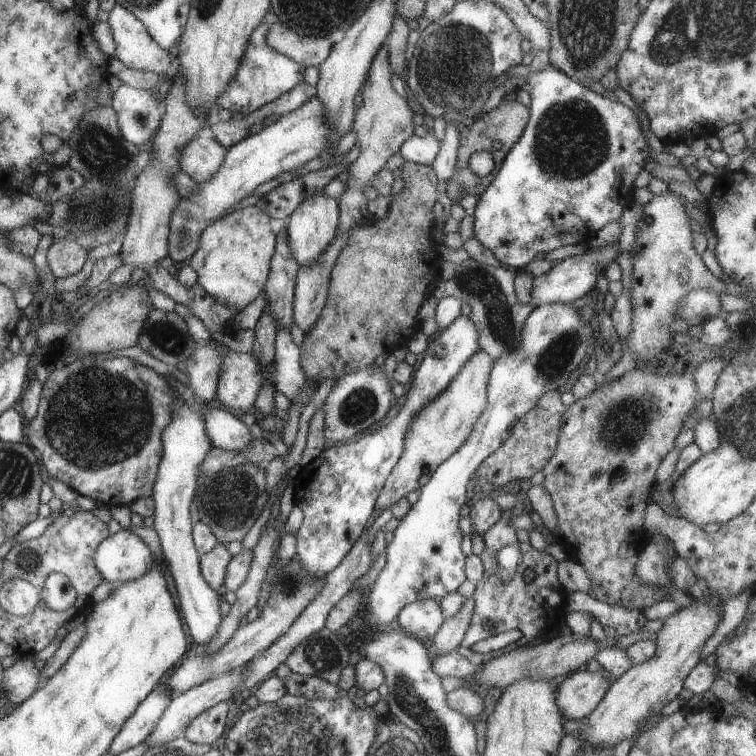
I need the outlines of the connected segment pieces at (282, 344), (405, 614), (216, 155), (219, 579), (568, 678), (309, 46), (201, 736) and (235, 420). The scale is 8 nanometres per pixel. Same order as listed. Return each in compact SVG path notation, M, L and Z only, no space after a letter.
M289 328L276 330L274 338L274 357L271 366L271 379L276 392L290 401L308 383L301 364L299 348L291 340Z
M421 599L406 604L396 617L400 630L419 641L431 638L444 621L439 603L433 599Z
M191 138L177 156L179 171L187 174L196 183L207 182L219 168L227 149L215 142L215 138Z
M217 543L209 552L200 556L200 573L211 590L221 592L226 566L231 557L223 543Z
M573 671L558 680L555 704L567 720L585 718L605 696L609 685L599 673Z
M279 21L267 26L267 32L265 32L265 42L269 48L273 48L275 52L288 56L297 62L299 66L318 66L321 64L329 51L331 50L331 40L329 36L315 35L315 36L303 36L303 34L297 34L293 30L289 30L286 26L283 26Z
M221 701L200 712L187 724L182 737L195 744L210 745L223 734L227 712L233 708L227 701Z
M207 405L203 414L205 432L213 447L226 451L243 450L251 442L249 429L235 413Z

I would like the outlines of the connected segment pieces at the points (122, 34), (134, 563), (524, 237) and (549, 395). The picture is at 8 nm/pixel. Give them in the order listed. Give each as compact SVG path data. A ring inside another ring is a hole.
M115 5L106 19L115 45L114 58L123 66L143 72L164 74L172 58L151 40L141 21L122 5Z
M121 529L99 543L93 560L103 581L113 584L137 580L154 563L145 543L129 529Z
M546 67L540 71L529 72L525 77L525 82L531 86L531 90L529 91L529 118L521 136L519 136L517 142L513 144L509 152L505 155L499 170L496 170L497 174L495 178L485 188L485 192L481 196L478 196L477 204L472 214L473 238L483 248L489 250L492 260L496 260L499 265L505 264L505 266L517 270L521 270L537 252L543 252L545 254L555 248L559 248L559 246L565 246L565 244L582 243L586 245L597 230L603 228L605 224L617 220L623 214L623 210L628 208L632 203L631 190L634 188L633 180L635 180L641 169L648 168L650 149L647 142L645 142L645 138L641 136L641 128L639 128L635 114L615 98L607 98L597 94L588 87L575 82L562 72L551 67Z
M554 390L545 392L531 410L515 421L509 436L499 444L499 448L479 464L476 476L480 482L498 488L511 480L530 480L533 474L542 470L555 452L555 446L558 446L559 418L566 408L559 395L560 392Z

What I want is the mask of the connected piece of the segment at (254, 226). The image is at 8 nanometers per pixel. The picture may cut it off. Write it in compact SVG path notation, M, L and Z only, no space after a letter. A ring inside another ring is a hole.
M245 206L209 223L198 238L197 250L186 263L195 270L196 282L210 294L219 304L240 311L253 302L264 289L270 267L270 258L275 250L275 234L269 227L271 218L261 212L257 206Z

